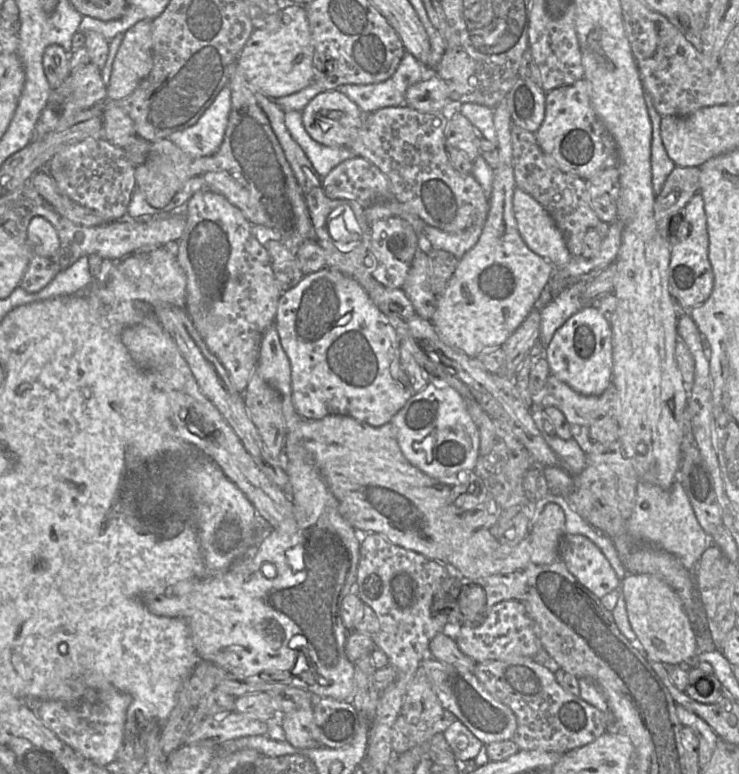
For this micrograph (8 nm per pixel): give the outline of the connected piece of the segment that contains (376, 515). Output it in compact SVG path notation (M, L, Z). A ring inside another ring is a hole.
M327 415L318 420L303 419L300 429L303 445L337 500L340 514L360 533L381 534L395 545L454 566L464 578L524 571L530 565L546 565L559 558L560 543L565 535L565 514L555 503L546 505L521 542L515 546L502 545L490 530L471 530L462 523L461 514L451 502L451 487L423 473L405 458L392 422L372 427L349 416Z

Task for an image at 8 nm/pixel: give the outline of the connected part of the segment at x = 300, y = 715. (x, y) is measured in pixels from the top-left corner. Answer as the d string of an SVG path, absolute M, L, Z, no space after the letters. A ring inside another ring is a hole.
M314 704L284 715L281 725L286 741L295 748L311 749L320 744L313 737Z

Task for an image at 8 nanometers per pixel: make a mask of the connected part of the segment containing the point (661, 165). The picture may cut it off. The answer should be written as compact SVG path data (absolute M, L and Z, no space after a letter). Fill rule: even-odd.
M644 91L644 99L652 124L651 174L653 192L656 196L661 192L666 178L676 165L668 156L662 142L660 135L660 123L662 116L655 109L652 98L646 91Z

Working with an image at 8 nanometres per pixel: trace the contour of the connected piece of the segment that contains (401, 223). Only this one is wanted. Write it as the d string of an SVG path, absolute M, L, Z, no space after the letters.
M389 217L377 220L371 224L371 252L368 256L372 277L386 288L402 288L408 272L410 270L413 258L417 249L424 251L433 247L427 247L419 239L419 235L414 231L412 226L402 218Z

